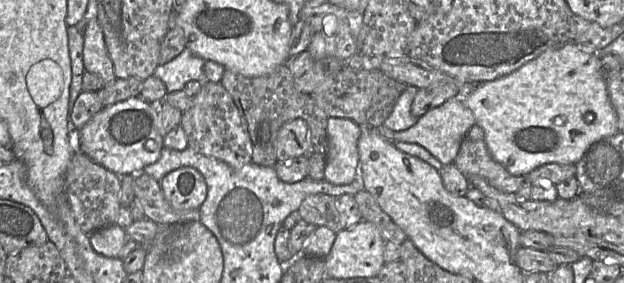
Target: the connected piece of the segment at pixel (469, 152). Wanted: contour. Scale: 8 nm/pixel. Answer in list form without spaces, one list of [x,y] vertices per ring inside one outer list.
[[[474,124],[463,138],[454,165],[467,178],[478,175],[505,193],[516,193],[524,176],[511,174],[489,153],[484,130]]]

